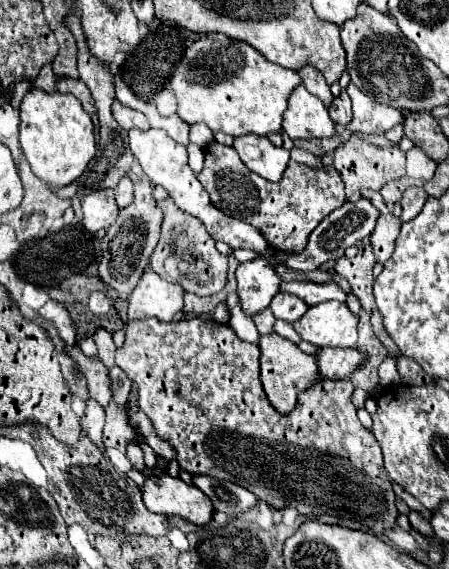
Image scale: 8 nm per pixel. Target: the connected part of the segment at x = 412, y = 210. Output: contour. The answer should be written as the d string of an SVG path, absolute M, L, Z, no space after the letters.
M407 188L403 192L403 198L401 198L401 210L403 212L401 212L399 220L401 222L413 220L421 212L425 200L427 200L427 192L423 188Z

